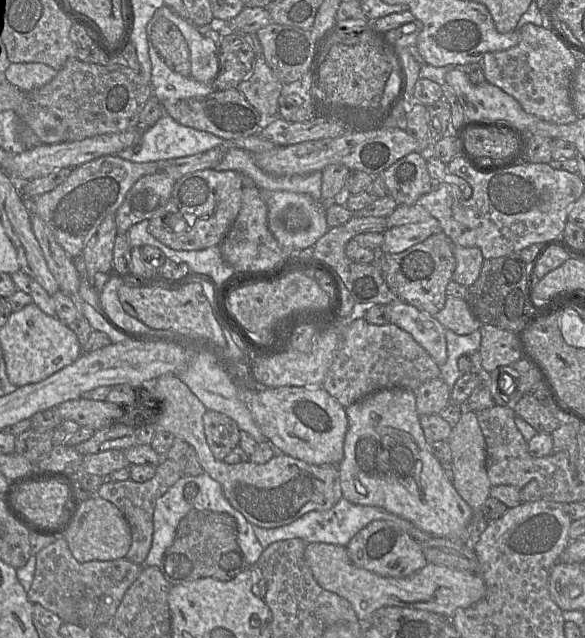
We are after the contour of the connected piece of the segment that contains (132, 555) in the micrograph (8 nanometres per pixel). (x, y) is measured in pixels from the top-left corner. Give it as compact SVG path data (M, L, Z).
M163 458L156 467L156 474L150 480L139 483L131 479L103 483L96 495L113 503L124 515L131 529L131 546L126 558L133 563L145 565L152 546L153 513L157 500L183 476L179 464L169 458Z

